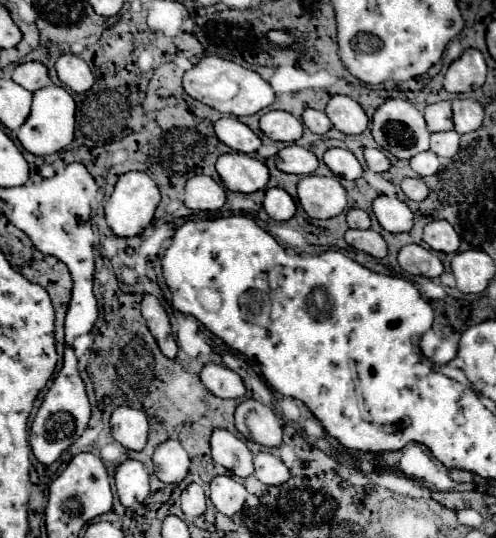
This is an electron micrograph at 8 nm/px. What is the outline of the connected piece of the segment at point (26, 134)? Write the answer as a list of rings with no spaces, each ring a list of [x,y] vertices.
[[[54,85],[42,87],[34,93],[32,111],[30,111],[28,119],[24,121],[24,125],[18,129],[16,137],[22,143],[22,147],[26,151],[30,151],[32,155],[46,157],[46,155],[58,153],[66,145],[70,145],[74,139],[74,123],[76,123],[74,113],[76,113],[76,103],[64,87],[54,87]]]

